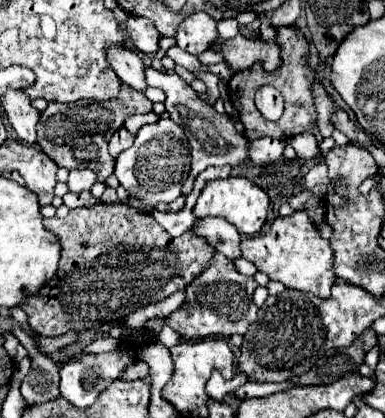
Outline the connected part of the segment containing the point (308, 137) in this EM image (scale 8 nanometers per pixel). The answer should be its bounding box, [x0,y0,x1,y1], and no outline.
[287,133,319,159]

